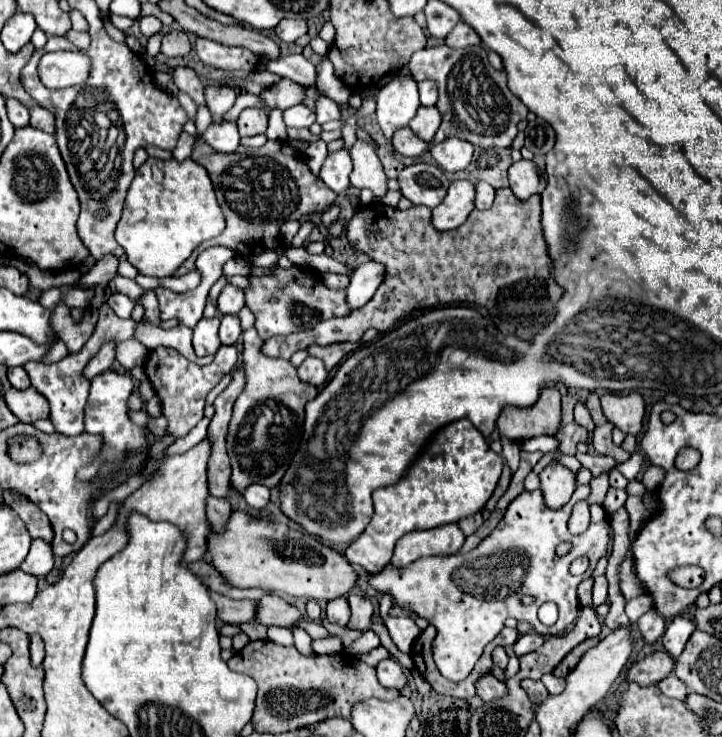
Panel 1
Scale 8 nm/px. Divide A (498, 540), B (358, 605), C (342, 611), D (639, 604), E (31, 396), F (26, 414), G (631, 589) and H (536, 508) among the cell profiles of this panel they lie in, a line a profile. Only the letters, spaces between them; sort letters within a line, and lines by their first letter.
A H
B
C
D
E F
G

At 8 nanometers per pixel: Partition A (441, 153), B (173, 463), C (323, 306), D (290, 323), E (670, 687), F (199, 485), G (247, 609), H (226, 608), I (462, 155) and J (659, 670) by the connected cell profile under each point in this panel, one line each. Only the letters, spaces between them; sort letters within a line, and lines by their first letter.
A I
B F
C D
E
G H
J

